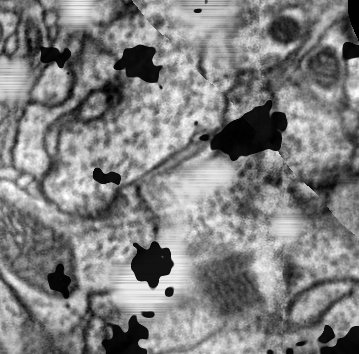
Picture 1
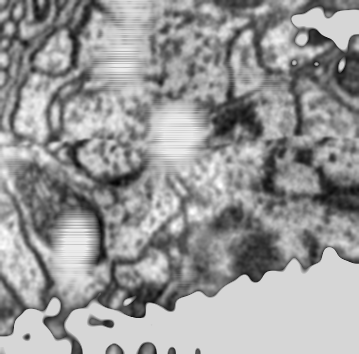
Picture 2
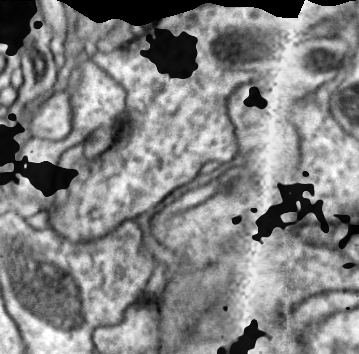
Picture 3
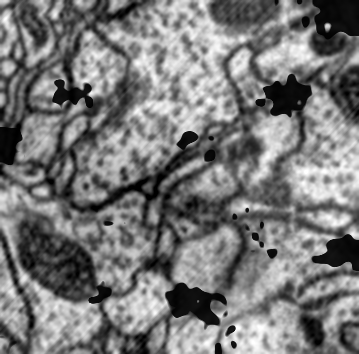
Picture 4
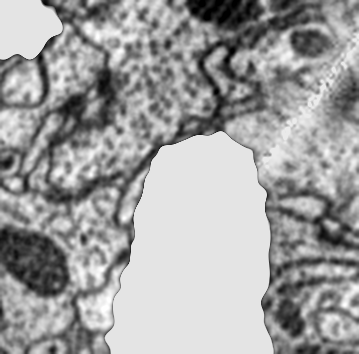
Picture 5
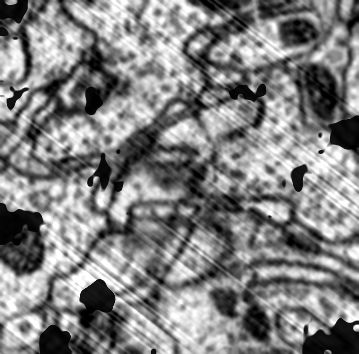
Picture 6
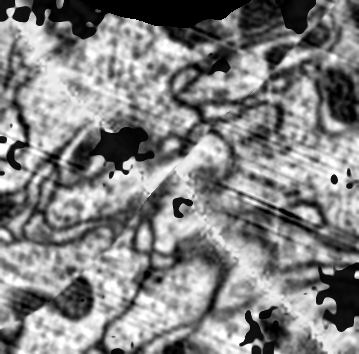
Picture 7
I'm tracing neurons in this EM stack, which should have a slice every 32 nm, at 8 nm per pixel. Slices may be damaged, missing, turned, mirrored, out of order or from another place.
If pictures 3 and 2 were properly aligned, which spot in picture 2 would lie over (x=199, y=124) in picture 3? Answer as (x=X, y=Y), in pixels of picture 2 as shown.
(x=198, y=66)

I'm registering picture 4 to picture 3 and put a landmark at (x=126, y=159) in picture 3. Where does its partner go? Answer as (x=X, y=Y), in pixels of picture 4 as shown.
(x=129, y=126)

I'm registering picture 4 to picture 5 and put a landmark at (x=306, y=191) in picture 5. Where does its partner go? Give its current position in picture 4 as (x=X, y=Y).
(x=324, y=204)

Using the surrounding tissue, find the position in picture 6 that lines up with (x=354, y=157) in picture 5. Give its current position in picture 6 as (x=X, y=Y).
(x=327, y=162)

